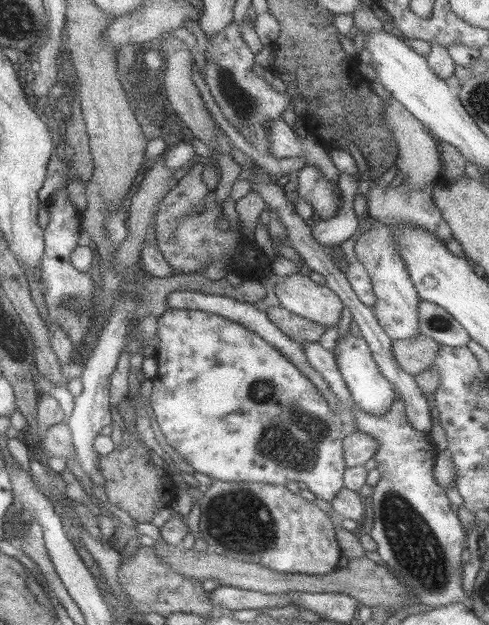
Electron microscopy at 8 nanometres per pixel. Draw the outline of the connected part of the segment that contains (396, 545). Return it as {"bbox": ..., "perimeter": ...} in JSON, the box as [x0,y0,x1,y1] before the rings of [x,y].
{"bbox":[352,397,466,608],"perimeter":[[[396,397],[389,409],[382,414],[372,414],[360,407],[352,407],[352,421],[354,429],[370,435],[376,443],[373,461],[379,472],[379,479],[372,489],[373,525],[369,537],[376,543],[375,551],[381,561],[385,561],[387,568],[401,579],[410,593],[417,598],[417,607],[429,605],[437,608],[454,601],[466,600],[461,588],[461,551],[466,546],[463,537],[466,534],[461,528],[454,507],[449,503],[444,489],[434,480],[433,458],[437,449],[429,434],[419,433],[406,418],[404,401]]]}

